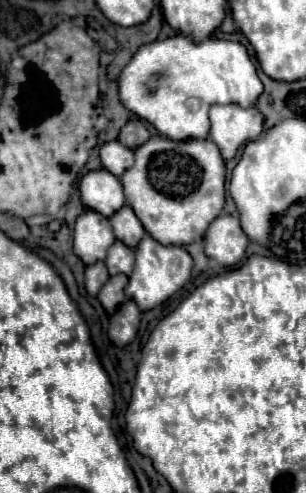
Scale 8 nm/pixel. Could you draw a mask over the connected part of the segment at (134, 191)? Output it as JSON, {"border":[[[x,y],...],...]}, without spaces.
{"border":[[[156,136],[138,146],[134,154],[134,166],[120,180],[126,204],[138,214],[146,232],[166,246],[186,246],[202,240],[210,222],[224,208],[226,168],[218,146],[210,140],[176,142]]]}

